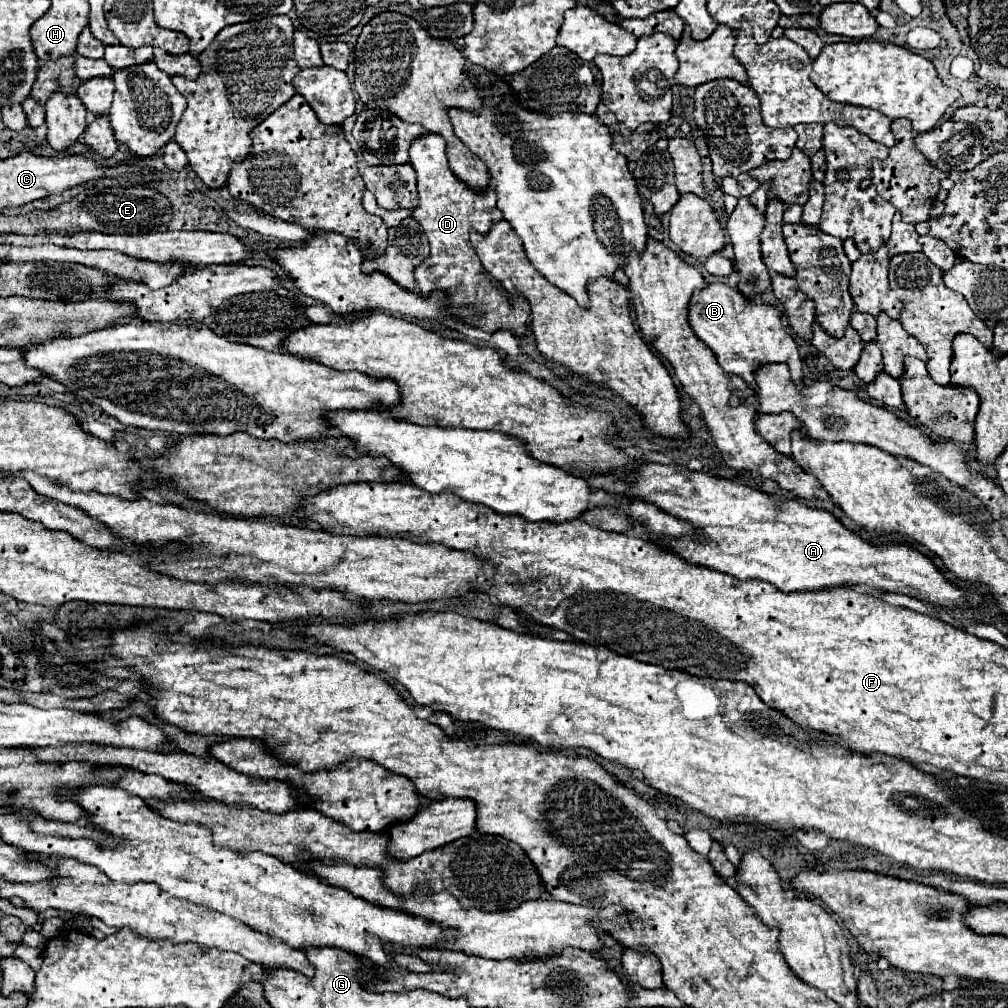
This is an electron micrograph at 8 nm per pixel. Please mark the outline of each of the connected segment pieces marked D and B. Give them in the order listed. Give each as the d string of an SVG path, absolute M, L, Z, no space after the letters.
M435 133L419 135L417 139L413 139L413 143L409 147L409 161L417 171L417 193L419 193L419 199L417 199L419 203L411 215L425 231L429 245L431 245L431 255L419 267L415 267L417 289L423 295L427 295L429 291L435 291L435 289L445 291L449 295L449 307L453 309L453 315L457 315L459 319L465 319L469 325L475 325L483 331L509 329L509 331L513 331L513 335L523 335L525 325L529 323L529 313L531 313L529 303L523 297L519 299L519 297L513 297L507 291L503 291L503 287L483 269L477 253L473 251L473 247L469 243L469 229L487 233L487 229L491 227L491 211L497 201L493 187L487 187L485 191L475 191L469 185L465 185L461 179L457 179L447 165L445 139L441 139Z
M715 281L703 289L697 289L687 309L689 309L687 319L691 329L705 345L713 349L723 371L737 373L739 377L745 379L749 387L755 387L753 381L755 367L759 367L761 363L787 363L795 383L801 383L803 371L801 371L797 343L787 333L787 327L783 323L783 313L775 305L769 303L759 305L753 299L747 299L735 287Z

